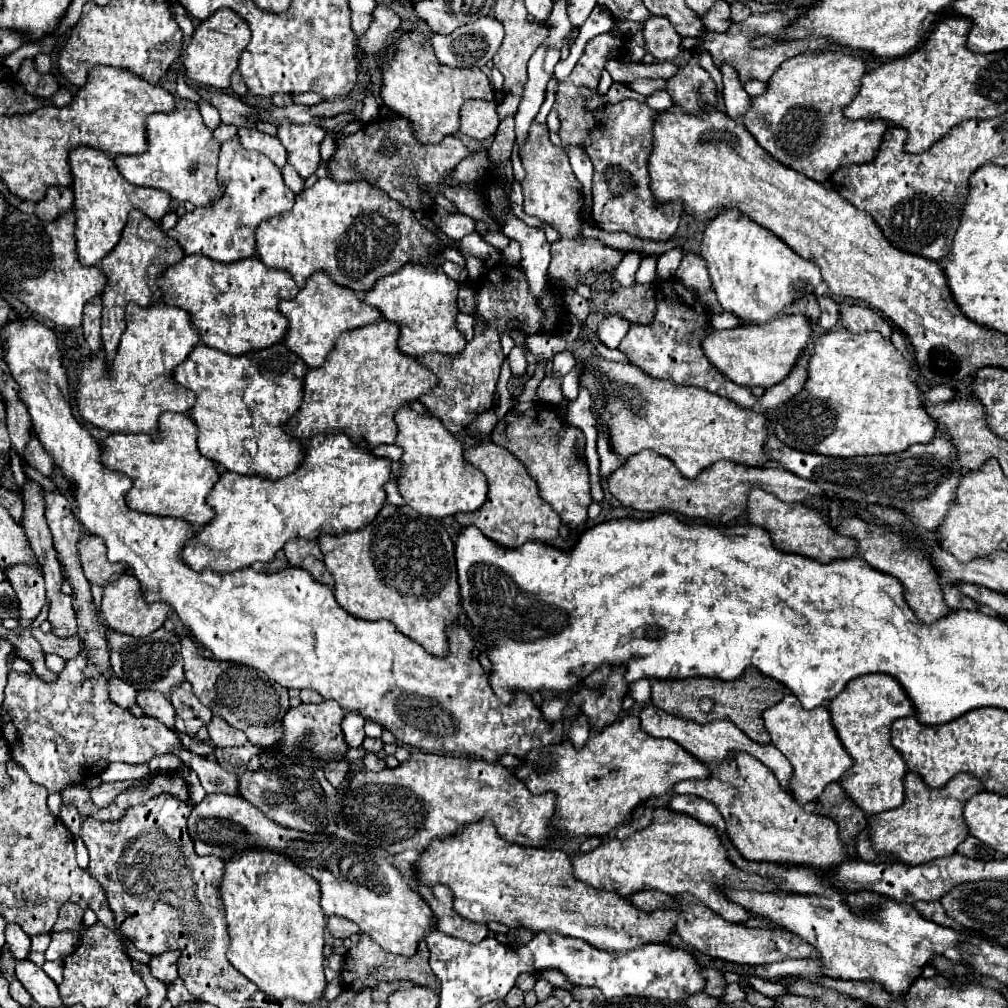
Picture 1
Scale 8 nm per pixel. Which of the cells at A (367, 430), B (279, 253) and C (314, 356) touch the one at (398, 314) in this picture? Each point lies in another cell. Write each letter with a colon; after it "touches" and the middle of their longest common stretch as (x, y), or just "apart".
A: touches (398, 338)
B: touches (398, 269)
C: touches (373, 306)

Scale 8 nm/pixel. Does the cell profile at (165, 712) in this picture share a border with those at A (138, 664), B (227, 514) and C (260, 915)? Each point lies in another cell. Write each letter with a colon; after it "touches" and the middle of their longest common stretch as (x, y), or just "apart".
A: touches (154, 690)
B: apart
C: apart

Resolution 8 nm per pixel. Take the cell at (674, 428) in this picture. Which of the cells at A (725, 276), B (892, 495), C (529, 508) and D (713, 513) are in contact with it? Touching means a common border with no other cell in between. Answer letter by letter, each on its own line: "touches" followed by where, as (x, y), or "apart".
A: apart
B: touches (766, 454)
C: apart
D: touches (701, 471)

